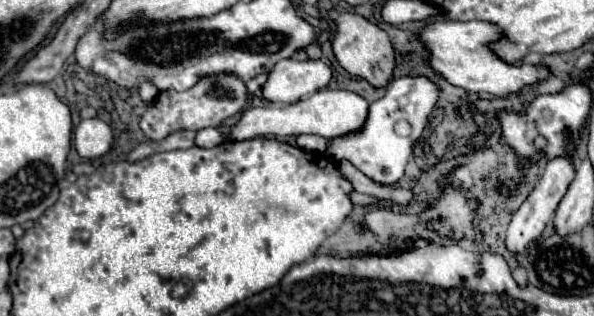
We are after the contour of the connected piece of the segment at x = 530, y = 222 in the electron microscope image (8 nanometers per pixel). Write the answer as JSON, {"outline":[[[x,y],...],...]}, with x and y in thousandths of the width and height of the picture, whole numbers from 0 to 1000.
{"outline":[[[938,494],[938,500],[921,506],[907,582],[887,620],[887,633],[877,646],[877,658],[864,677],[864,696],[854,722],[854,759],[850,766],[854,766],[854,785],[860,797],[884,797],[887,778],[914,741],[918,709],[934,684],[934,665],[938,665],[944,627],[951,620],[965,563],[968,563],[968,494]]]}

